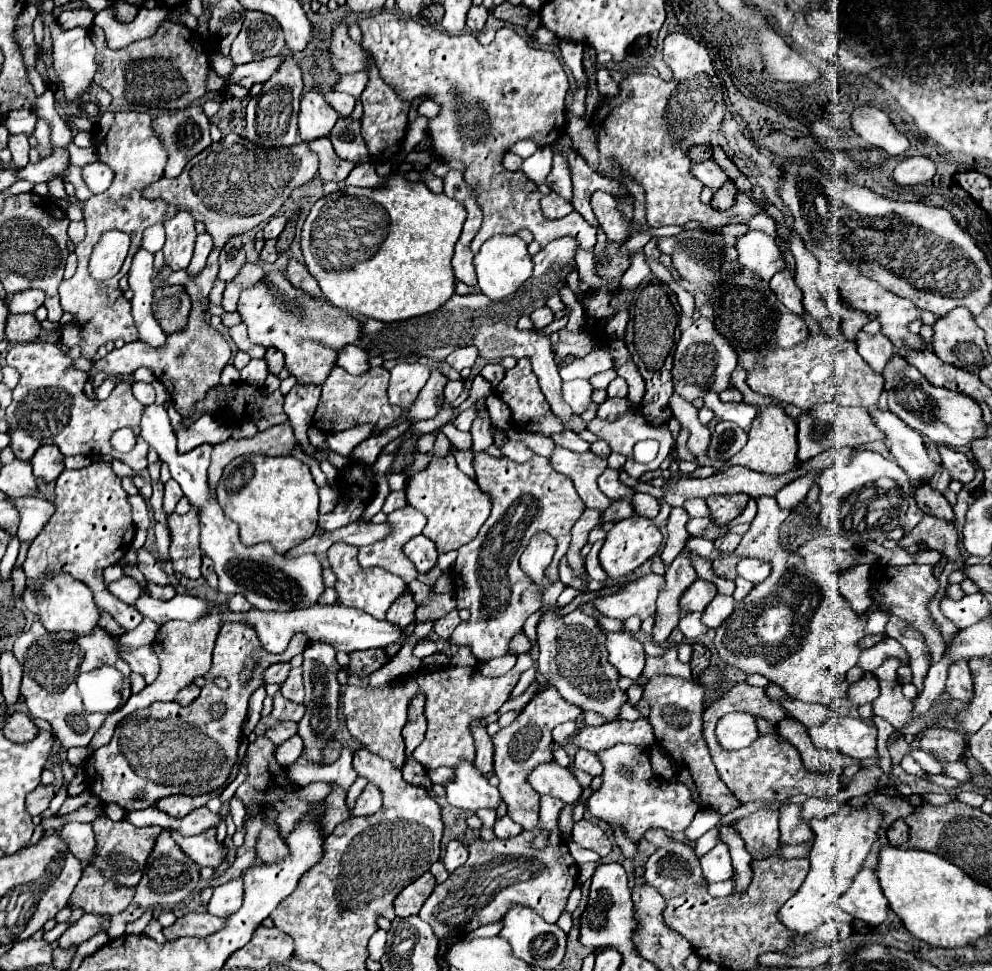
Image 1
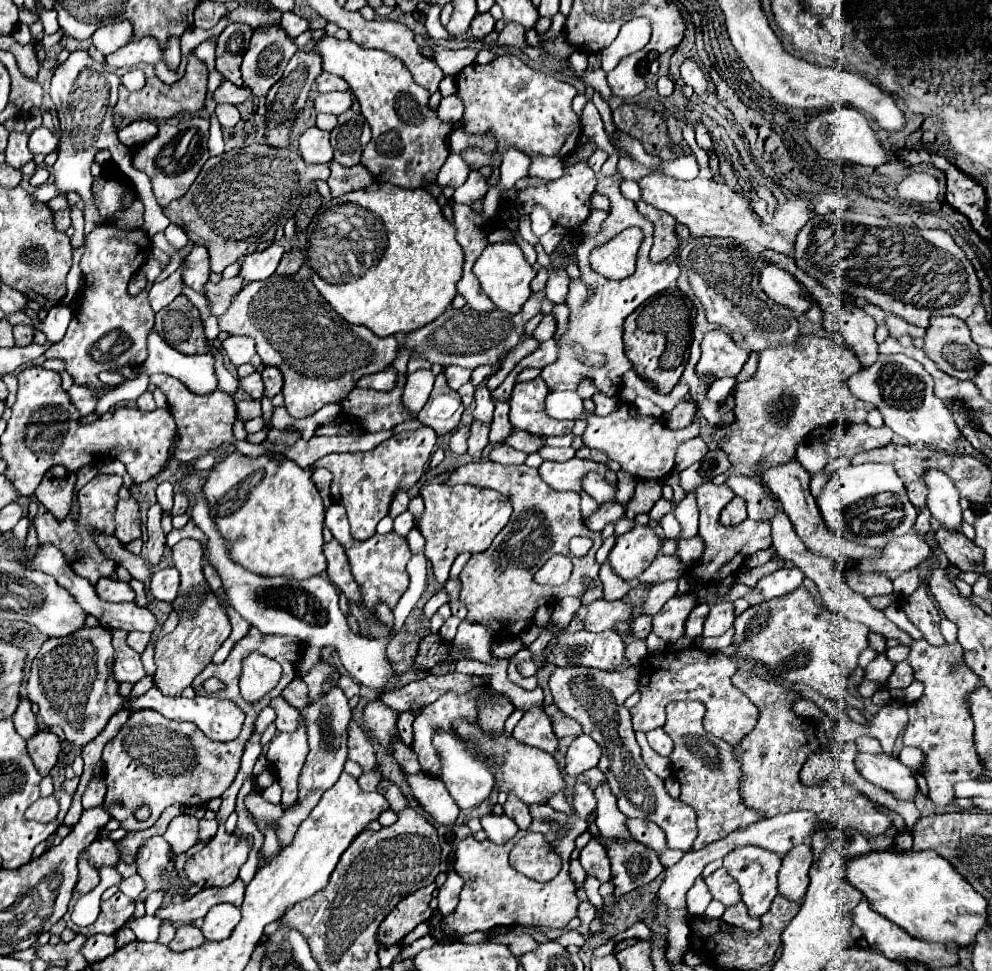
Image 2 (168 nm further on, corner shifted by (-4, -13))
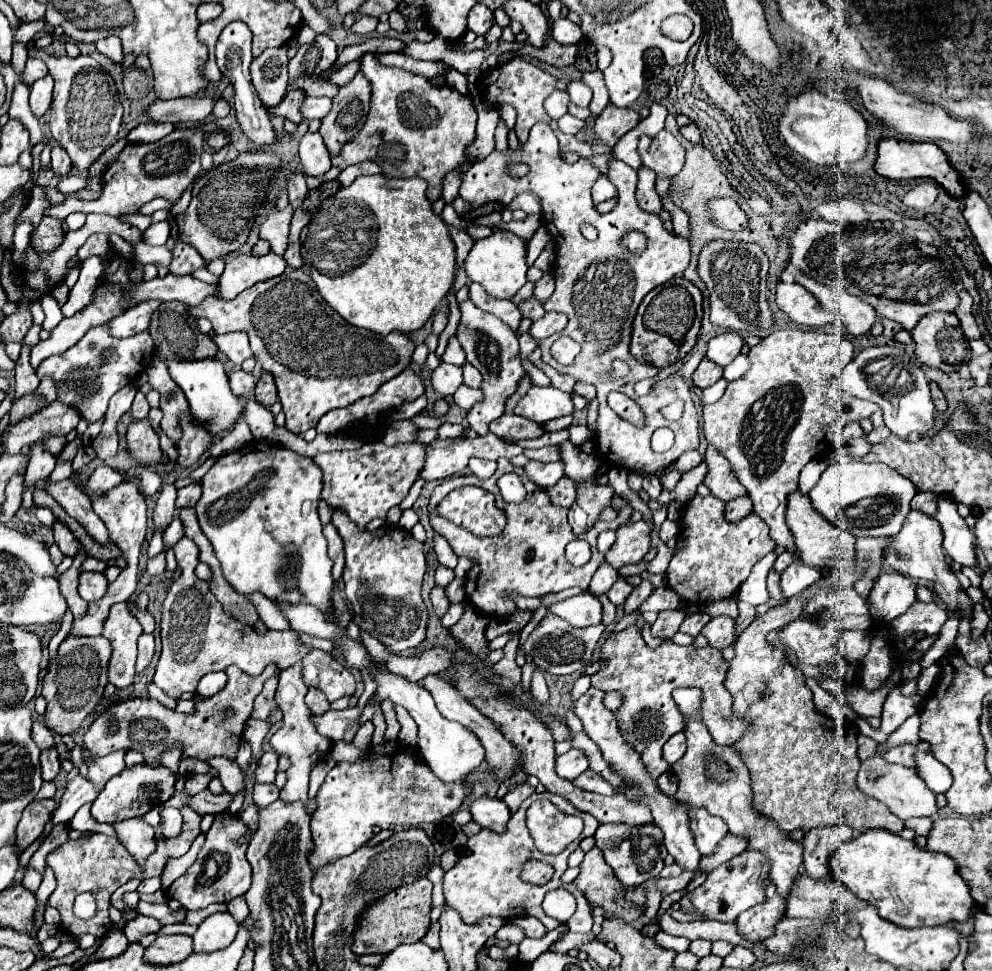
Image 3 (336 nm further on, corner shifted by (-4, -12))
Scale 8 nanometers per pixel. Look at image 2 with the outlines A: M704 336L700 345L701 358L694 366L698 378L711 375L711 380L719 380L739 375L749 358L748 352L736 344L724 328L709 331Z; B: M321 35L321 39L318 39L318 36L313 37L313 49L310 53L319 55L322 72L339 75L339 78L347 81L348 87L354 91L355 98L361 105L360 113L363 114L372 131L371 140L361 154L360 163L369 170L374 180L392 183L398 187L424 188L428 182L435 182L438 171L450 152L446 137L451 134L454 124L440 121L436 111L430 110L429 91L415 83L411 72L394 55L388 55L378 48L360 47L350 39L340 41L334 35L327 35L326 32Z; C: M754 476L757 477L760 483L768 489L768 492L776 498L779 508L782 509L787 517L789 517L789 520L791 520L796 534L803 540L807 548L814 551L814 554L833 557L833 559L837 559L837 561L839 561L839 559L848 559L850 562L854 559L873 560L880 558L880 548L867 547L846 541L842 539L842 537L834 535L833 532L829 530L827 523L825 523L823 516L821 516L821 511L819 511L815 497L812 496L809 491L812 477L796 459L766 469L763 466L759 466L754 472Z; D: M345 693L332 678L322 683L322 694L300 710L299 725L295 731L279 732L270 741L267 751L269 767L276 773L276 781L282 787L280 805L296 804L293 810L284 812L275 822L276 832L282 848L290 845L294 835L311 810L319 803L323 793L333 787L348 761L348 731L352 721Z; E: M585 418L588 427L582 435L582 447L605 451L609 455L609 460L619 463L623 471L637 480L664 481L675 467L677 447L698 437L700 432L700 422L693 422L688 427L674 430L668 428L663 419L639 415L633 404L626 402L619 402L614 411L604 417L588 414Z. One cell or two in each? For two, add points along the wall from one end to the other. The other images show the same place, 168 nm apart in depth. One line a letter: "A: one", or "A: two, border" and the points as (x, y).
A: one
B: one
C: one
D: two, border (301, 719), (309, 748), (297, 779), (297, 802)
E: one

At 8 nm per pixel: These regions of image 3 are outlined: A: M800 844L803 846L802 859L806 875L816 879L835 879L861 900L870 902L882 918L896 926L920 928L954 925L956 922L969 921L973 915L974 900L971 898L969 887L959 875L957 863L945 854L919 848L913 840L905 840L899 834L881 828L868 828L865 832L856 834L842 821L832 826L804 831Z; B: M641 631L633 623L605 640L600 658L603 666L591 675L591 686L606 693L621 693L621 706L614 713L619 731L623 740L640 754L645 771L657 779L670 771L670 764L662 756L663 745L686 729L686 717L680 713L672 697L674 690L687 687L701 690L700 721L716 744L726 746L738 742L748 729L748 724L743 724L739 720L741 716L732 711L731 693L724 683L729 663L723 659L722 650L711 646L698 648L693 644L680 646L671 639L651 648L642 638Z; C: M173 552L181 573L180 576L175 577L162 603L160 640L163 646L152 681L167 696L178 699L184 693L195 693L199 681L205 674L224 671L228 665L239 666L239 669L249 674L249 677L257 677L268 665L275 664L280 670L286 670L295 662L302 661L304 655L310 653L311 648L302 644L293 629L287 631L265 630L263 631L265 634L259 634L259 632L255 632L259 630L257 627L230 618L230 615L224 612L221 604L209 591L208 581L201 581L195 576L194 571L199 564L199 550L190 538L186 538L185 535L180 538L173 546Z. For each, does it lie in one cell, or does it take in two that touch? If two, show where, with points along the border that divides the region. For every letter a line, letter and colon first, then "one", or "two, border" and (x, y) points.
A: two, border (857, 834), (842, 842), (829, 855), (827, 863), (831, 877)
B: one
C: one

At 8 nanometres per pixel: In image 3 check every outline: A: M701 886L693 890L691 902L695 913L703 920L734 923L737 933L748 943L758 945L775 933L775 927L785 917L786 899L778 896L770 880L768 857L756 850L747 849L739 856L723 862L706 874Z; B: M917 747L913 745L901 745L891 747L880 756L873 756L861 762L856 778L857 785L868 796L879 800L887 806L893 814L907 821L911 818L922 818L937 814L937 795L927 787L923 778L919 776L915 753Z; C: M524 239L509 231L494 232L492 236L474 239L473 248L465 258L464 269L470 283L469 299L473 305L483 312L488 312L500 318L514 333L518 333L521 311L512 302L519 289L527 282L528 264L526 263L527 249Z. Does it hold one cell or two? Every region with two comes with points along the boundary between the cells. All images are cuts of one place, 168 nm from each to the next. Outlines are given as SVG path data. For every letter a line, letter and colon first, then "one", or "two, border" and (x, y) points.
A: two, border (769, 878), (765, 882), (765, 900), (743, 911), (734, 923)
B: two, border (883, 756), (889, 762), (907, 765), (915, 769)
C: two, border (469, 282), (474, 281), (478, 283), (492, 296), (510, 300)

